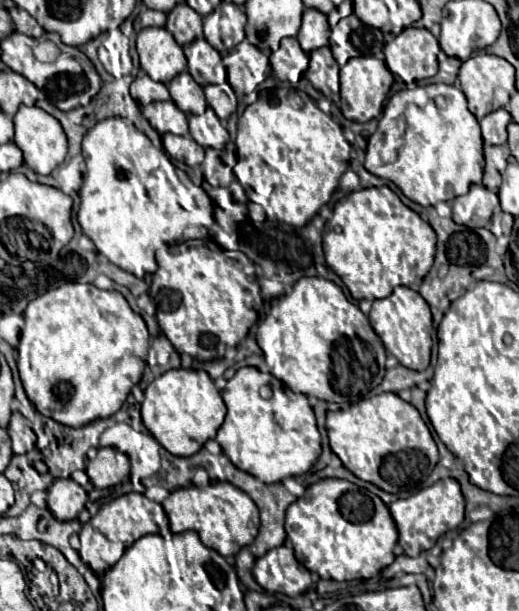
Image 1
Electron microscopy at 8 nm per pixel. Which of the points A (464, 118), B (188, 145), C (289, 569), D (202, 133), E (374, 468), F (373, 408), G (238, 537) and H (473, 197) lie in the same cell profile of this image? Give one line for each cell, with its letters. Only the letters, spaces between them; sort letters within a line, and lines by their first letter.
A
B
C
D
E F
G
H

